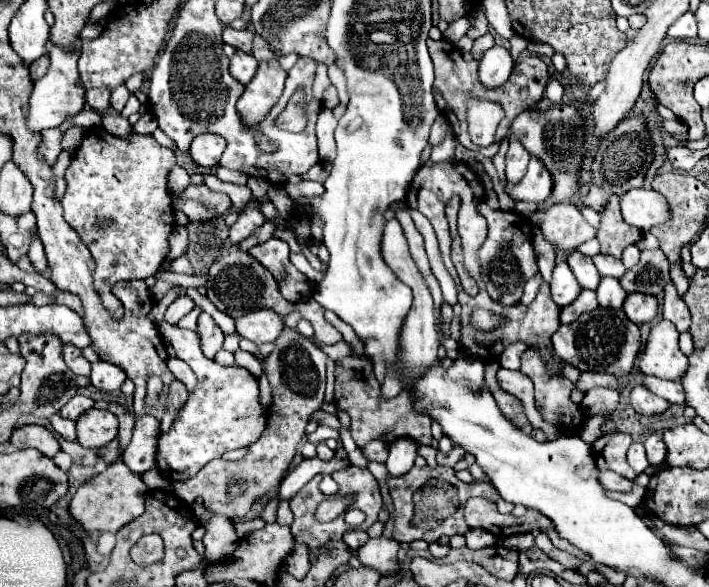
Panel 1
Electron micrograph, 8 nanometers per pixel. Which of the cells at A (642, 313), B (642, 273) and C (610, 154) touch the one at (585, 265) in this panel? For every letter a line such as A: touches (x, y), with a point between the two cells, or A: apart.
A: apart
B: apart
C: apart

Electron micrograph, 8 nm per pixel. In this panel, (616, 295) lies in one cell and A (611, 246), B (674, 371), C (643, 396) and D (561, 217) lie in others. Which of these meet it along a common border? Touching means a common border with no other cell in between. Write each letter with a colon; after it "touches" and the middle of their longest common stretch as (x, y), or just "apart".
A: apart
B: apart
C: apart
D: apart

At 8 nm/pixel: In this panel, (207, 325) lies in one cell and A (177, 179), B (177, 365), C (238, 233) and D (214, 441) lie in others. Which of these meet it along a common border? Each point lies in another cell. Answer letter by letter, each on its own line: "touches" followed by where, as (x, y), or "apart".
A: apart
B: apart
C: apart
D: touches (201, 346)

